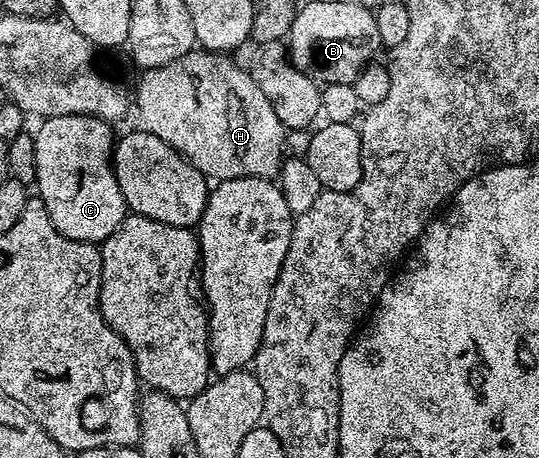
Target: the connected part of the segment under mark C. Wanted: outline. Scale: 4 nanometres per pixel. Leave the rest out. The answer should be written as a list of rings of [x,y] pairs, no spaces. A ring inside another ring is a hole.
[[[87,115],[47,117],[35,129],[36,192],[51,215],[51,223],[63,235],[76,241],[106,241],[127,215],[123,191],[119,191],[111,154],[114,126]]]

